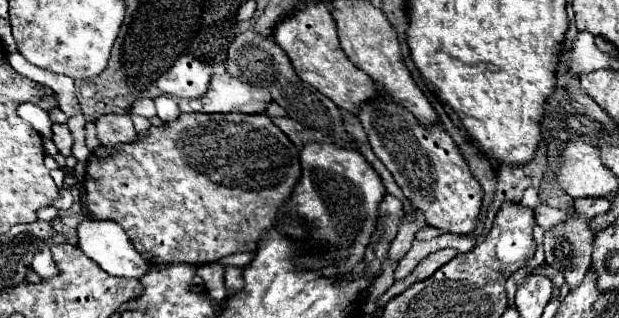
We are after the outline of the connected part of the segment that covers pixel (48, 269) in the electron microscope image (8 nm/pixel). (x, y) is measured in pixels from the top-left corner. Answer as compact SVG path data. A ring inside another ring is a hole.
M42 248L42 252L38 252L38 256L34 256L34 262L32 262L32 268L34 272L42 278L42 280L50 280L54 276L58 276L58 266L54 264L52 256L50 256L50 248Z

